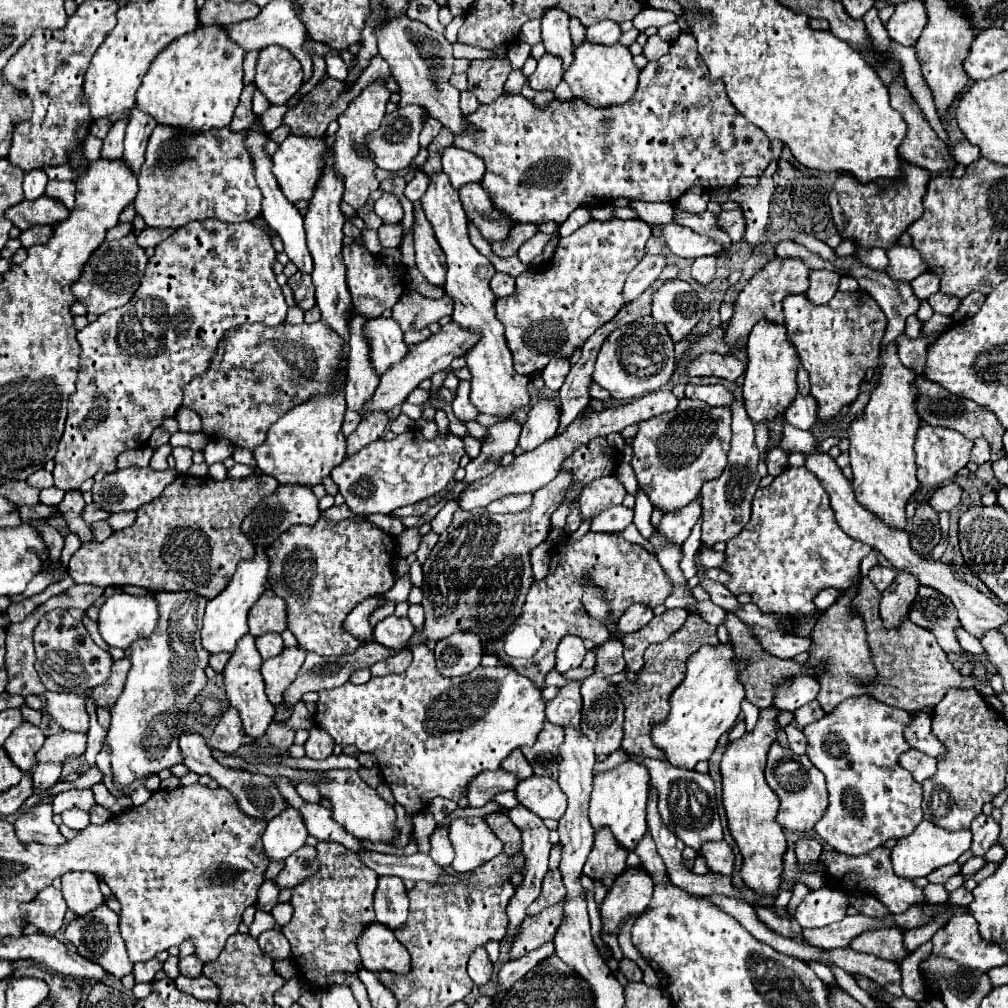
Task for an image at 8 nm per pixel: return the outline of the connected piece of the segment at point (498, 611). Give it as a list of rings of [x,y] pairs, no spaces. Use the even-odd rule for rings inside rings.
[[[560,472],[552,482],[548,482],[544,488],[534,492],[534,500],[530,508],[516,514],[486,514],[484,508],[470,510],[470,512],[466,510],[454,512],[452,524],[440,536],[438,544],[432,548],[428,560],[424,562],[422,606],[426,612],[426,626],[424,626],[424,632],[414,634],[412,646],[422,644],[428,638],[438,642],[440,638],[446,638],[458,630],[474,630],[474,634],[480,634],[480,638],[486,642],[486,640],[500,638],[512,626],[534,582],[532,568],[530,568],[530,550],[546,540],[550,514],[562,504],[562,498],[566,496],[566,490],[570,488],[570,480],[572,480],[570,474]]]

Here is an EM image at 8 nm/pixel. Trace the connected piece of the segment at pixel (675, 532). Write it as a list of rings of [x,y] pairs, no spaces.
[[[694,500],[690,506],[684,506],[682,510],[676,510],[674,514],[664,514],[662,522],[658,526],[658,532],[664,536],[668,544],[680,546],[688,536],[696,520],[700,518],[700,504]]]

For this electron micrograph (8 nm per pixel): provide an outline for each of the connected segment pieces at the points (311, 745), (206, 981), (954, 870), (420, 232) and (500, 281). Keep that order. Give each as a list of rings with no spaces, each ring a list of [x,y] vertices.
[[[312,726],[310,728],[310,738],[306,740],[306,756],[312,760],[326,760],[328,756],[332,756],[332,748],[334,748],[334,740],[330,738],[330,734],[326,730],[322,730],[320,726]]]
[[[178,976],[174,980],[176,988],[184,994],[190,994],[198,1000],[212,1000],[218,1002],[218,986],[214,986],[214,982],[206,976],[198,976],[198,978],[186,978],[186,976]]]
[[[954,862],[954,864],[948,864],[948,866],[942,866],[942,868],[938,868],[938,870],[934,870],[934,872],[930,872],[926,878],[930,880],[930,882],[938,882],[938,884],[944,884],[950,876],[954,876],[954,874],[958,874],[960,872],[960,864],[958,862]]]
[[[420,202],[414,204],[414,248],[416,248],[416,268],[426,276],[426,280],[438,288],[444,288],[446,280],[446,258],[434,236],[434,230],[426,216],[422,214]]]
[[[496,272],[496,274],[492,276],[490,288],[492,288],[492,292],[496,294],[496,298],[510,296],[510,294],[514,294],[514,290],[516,290],[514,278],[510,278],[508,274],[502,274],[502,272]]]

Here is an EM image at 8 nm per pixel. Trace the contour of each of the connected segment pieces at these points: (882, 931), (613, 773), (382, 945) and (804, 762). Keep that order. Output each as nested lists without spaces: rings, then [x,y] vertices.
[[[892,926],[862,932],[858,938],[854,938],[854,942],[850,942],[850,948],[892,962],[902,962],[906,956],[910,956],[902,946],[902,932]]]
[[[638,762],[620,764],[604,774],[594,778],[594,790],[590,796],[590,824],[594,830],[610,828],[612,836],[616,838],[618,846],[626,850],[634,850],[636,844],[646,834],[646,798],[648,798],[648,782],[650,774],[646,766]]]
[[[380,922],[370,924],[362,932],[360,956],[362,966],[376,976],[380,972],[394,972],[394,974],[408,974],[410,972],[410,954],[408,950],[396,940],[392,930],[386,930]]]
[[[774,740],[766,754],[764,778],[766,778],[766,784],[774,790],[774,794],[780,800],[780,810],[778,810],[778,818],[776,818],[780,822],[780,826],[786,830],[798,832],[798,834],[814,830],[814,822],[818,822],[818,818],[822,818],[822,814],[826,810],[828,794],[826,794],[824,774],[812,766],[808,756],[806,754],[798,756],[798,754],[790,752],[788,748],[782,748],[778,744],[778,740]]]

